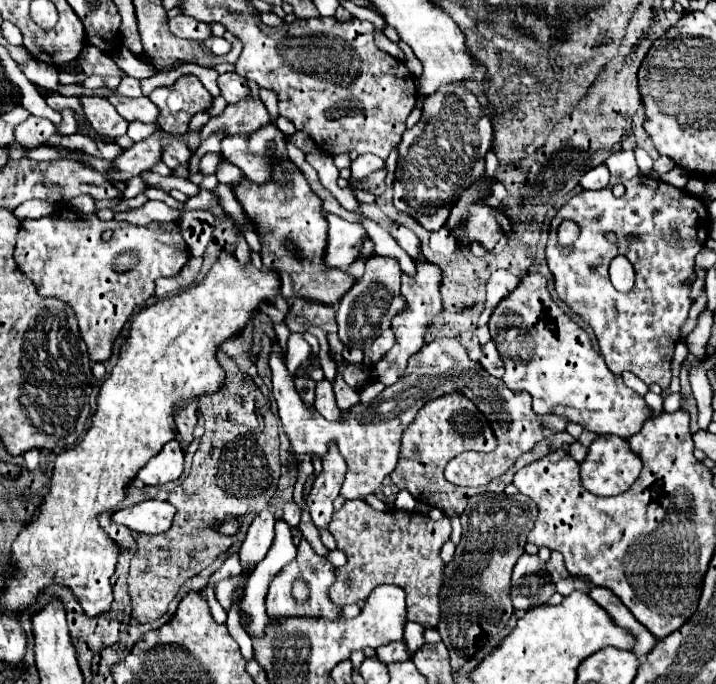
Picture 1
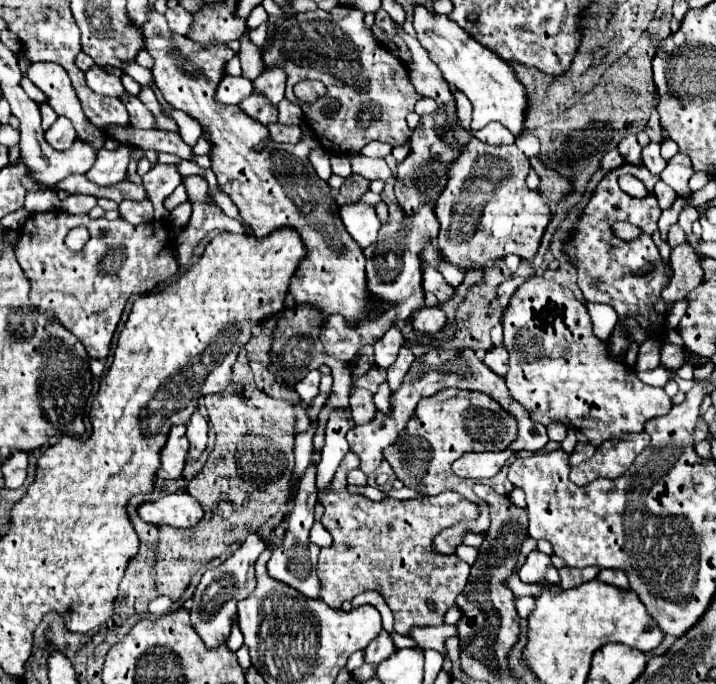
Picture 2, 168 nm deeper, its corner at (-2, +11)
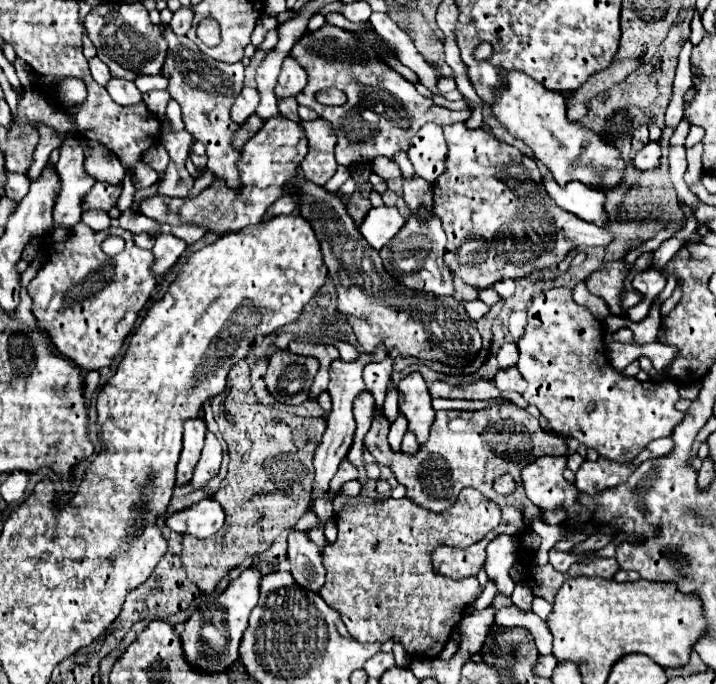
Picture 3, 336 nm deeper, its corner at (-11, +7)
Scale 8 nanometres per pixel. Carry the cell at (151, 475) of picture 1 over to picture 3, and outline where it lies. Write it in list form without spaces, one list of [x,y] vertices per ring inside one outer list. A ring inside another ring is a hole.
[[[201,418],[187,420],[185,422],[185,434],[183,434],[181,460],[177,464],[175,486],[189,484],[189,480],[193,476],[193,468],[199,462],[199,456],[201,456],[201,450],[203,450],[203,440],[205,440],[205,422]]]

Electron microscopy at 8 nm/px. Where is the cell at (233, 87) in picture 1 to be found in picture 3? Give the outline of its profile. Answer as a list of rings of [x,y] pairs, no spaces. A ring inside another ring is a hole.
[[[243,86],[241,94],[237,96],[233,108],[231,108],[231,118],[237,124],[243,124],[247,120],[247,116],[251,116],[255,112],[255,108],[259,106],[259,92],[255,88]]]

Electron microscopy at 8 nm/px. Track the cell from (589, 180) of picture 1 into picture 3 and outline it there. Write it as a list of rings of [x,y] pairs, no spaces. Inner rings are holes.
[[[649,142],[643,150],[639,150],[633,158],[633,166],[635,170],[649,170],[655,168],[659,164],[659,156],[661,156],[661,148],[659,142]]]

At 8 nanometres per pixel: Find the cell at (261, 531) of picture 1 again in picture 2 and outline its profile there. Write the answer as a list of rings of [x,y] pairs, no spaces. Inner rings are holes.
[[[250,532],[250,536],[244,540],[244,544],[226,562],[222,562],[214,570],[204,572],[194,596],[188,602],[188,610],[190,610],[192,628],[202,638],[206,648],[210,648],[210,650],[218,648],[230,636],[232,622],[236,616],[236,602],[240,602],[242,598],[252,594],[256,588],[254,564],[258,560],[258,556],[262,554],[262,550],[266,550],[266,542],[258,536],[258,532]]]

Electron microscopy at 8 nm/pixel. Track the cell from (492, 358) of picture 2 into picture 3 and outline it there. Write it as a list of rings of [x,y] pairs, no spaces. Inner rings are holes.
[[[509,366],[509,368],[501,368],[497,374],[495,374],[495,384],[499,390],[507,390],[507,392],[519,392],[523,394],[525,388],[527,388],[527,382],[525,378],[517,372],[517,366]]]

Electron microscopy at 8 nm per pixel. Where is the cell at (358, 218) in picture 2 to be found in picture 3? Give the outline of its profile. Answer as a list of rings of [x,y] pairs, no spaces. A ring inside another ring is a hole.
[[[381,206],[367,212],[363,222],[359,224],[359,232],[375,250],[381,250],[401,230],[403,224],[405,218],[395,206]]]

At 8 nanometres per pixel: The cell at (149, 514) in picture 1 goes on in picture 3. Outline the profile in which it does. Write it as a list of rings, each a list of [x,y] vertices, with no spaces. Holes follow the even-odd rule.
[[[203,498],[201,502],[171,514],[165,524],[179,534],[191,534],[197,538],[209,538],[221,530],[225,522],[225,512],[213,498]]]

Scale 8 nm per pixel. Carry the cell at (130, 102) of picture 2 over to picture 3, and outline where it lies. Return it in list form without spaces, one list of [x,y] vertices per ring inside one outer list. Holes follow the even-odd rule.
[[[113,78],[109,84],[107,84],[107,92],[111,94],[111,98],[121,104],[121,106],[131,106],[131,104],[137,104],[141,102],[143,94],[137,90],[135,82],[127,82],[127,80],[117,80]]]

